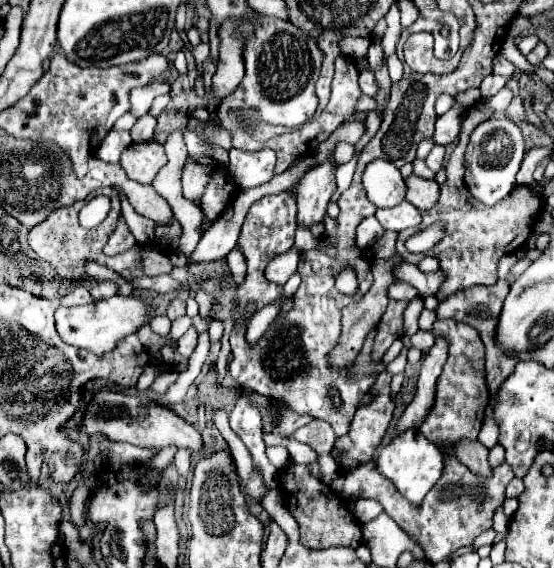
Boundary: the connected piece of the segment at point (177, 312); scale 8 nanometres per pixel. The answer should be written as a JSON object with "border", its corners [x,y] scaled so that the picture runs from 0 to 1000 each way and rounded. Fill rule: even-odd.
{"border":[[[312,528],[312,532],[305,535],[301,560],[312,567],[312,563],[319,563],[319,560],[327,560],[327,556],[334,556],[334,532],[330,532],[330,528]]]}

